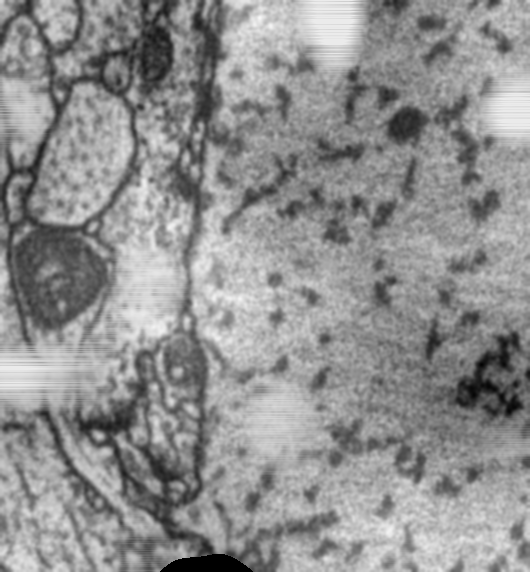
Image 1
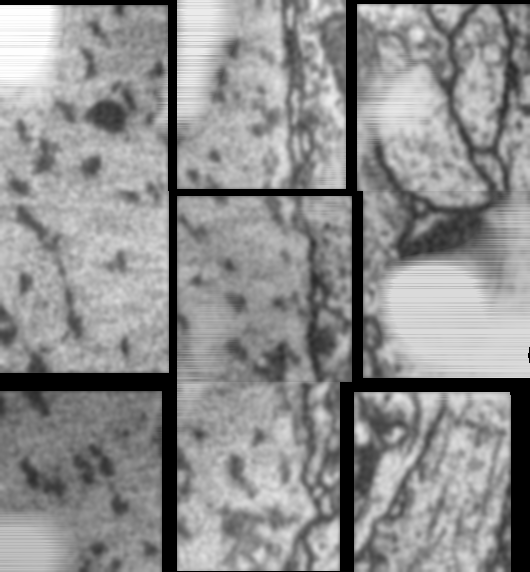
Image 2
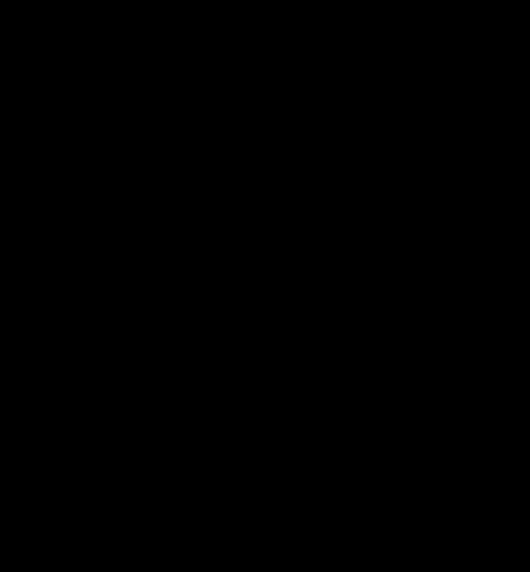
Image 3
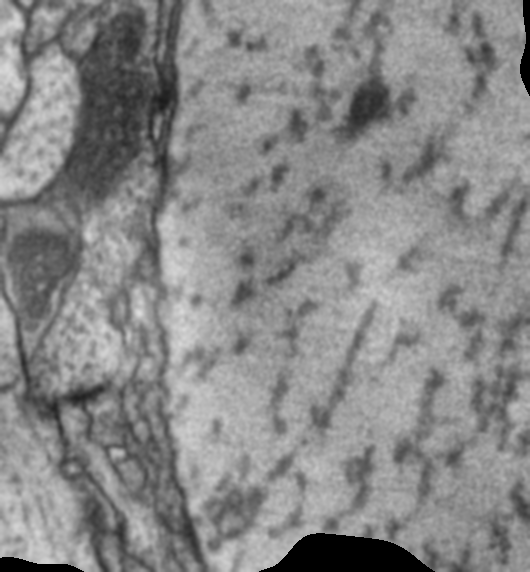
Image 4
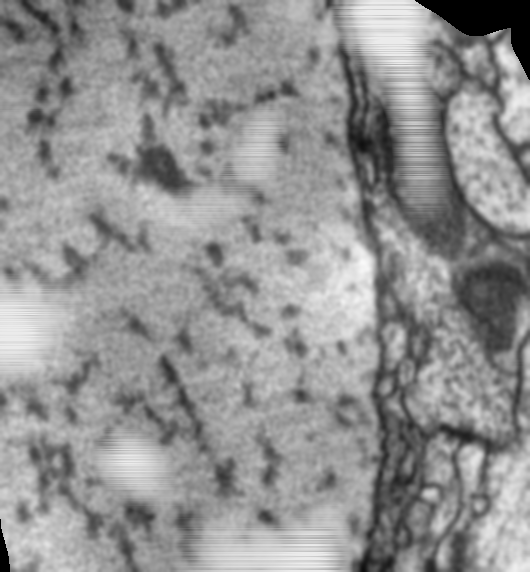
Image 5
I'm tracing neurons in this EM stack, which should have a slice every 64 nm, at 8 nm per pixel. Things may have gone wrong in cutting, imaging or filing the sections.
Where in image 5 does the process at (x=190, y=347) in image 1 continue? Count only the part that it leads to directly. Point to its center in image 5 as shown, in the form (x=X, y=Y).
(x=394, y=333)

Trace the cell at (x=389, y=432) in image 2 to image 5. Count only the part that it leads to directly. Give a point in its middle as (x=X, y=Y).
(x=468, y=460)

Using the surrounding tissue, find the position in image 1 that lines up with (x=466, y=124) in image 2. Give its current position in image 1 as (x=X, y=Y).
(x=41, y=139)

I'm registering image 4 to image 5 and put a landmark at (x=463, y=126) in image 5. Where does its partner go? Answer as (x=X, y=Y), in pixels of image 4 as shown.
(x=60, y=90)

